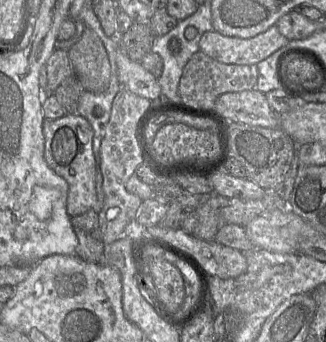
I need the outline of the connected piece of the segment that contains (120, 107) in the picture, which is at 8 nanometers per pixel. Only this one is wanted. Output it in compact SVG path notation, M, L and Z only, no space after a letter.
M121 84L113 100L110 119L106 124L105 136L101 143L101 171L105 197L104 206L99 212L99 226L105 245L128 236L135 227L136 214L143 200L130 193L126 184L138 166L145 161L148 164L141 144L141 128L145 117L159 105L159 101L153 102L138 96Z

